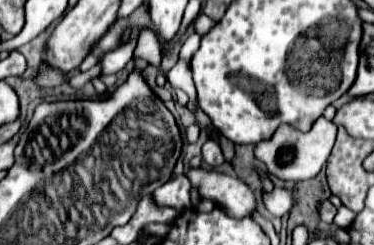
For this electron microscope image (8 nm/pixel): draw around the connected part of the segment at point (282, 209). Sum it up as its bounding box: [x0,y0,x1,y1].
[264,188,296,216]

